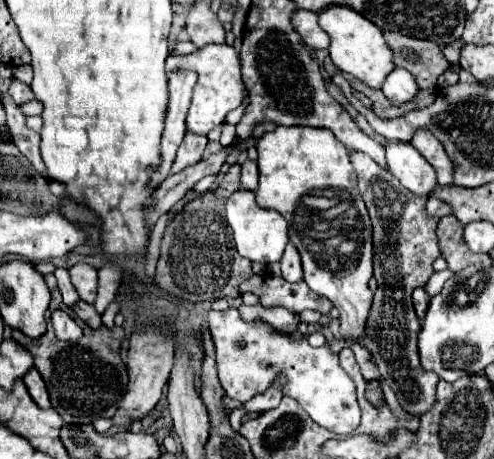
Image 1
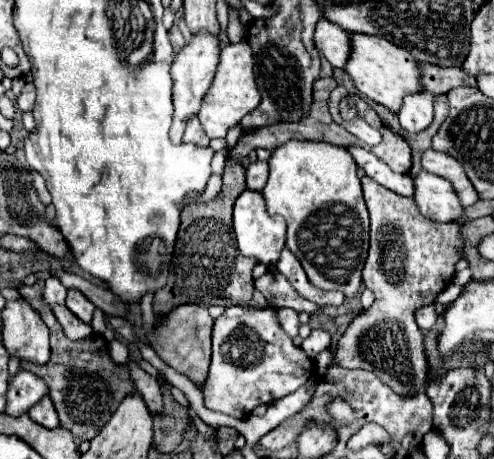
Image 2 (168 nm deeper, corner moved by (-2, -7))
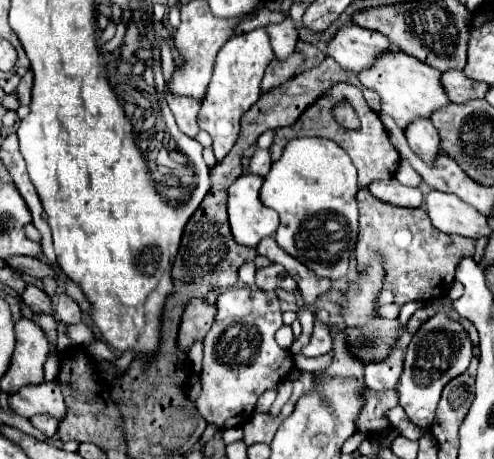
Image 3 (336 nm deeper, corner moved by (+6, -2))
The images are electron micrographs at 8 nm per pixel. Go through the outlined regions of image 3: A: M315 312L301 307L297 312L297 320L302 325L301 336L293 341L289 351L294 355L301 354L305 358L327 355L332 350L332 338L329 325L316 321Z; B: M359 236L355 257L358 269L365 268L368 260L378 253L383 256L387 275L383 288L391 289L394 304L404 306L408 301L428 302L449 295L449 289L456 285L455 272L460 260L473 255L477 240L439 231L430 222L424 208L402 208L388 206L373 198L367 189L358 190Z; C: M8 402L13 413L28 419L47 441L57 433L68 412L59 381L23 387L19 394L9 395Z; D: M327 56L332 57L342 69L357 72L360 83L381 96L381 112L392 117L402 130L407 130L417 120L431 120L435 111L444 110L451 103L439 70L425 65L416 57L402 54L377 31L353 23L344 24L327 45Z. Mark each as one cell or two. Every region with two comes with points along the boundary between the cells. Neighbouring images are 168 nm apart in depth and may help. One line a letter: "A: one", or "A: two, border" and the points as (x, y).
A: two, border (315, 320), (312, 323), (311, 335), (298, 351), (299, 353)
B: one
C: two, border (29, 420), (34, 414), (47, 414), (58, 422)
D: two, border (396, 50), (381, 53), (371, 66), (358, 73)

